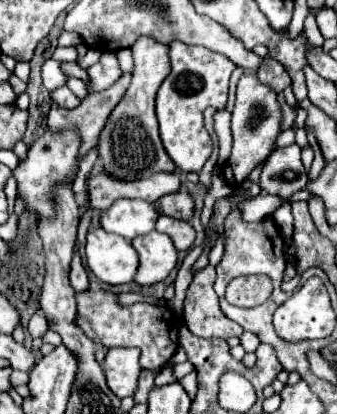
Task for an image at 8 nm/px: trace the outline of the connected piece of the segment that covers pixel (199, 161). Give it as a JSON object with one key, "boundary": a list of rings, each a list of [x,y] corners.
{"boundary":[[[181,41],[169,43],[169,59],[173,69],[161,83],[155,99],[161,141],[181,171],[201,171],[213,151],[213,141],[203,125],[203,111],[207,107],[225,109],[229,77],[235,69],[235,63],[221,53]]]}

